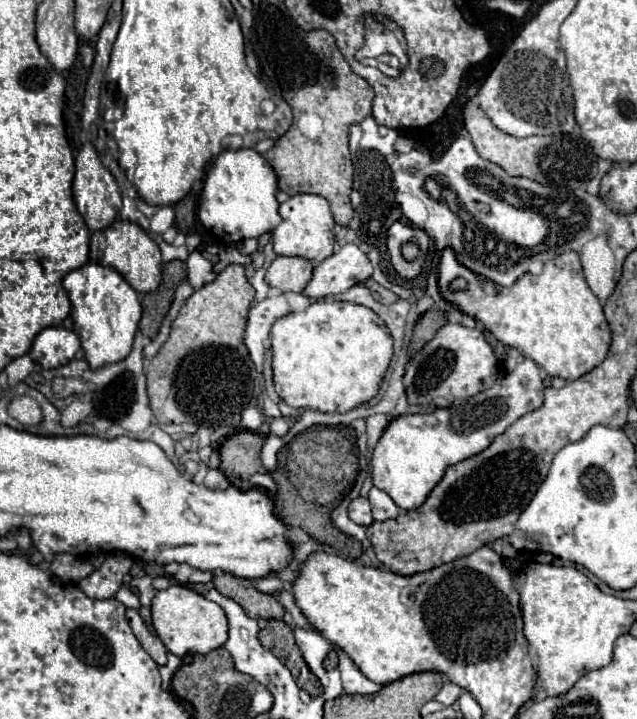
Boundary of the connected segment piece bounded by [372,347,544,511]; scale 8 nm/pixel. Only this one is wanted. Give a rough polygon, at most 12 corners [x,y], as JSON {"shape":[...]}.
{"shape":[[510,347],[496,383],[390,419],[372,481],[420,507],[448,465],[542,405],[538,365]]}

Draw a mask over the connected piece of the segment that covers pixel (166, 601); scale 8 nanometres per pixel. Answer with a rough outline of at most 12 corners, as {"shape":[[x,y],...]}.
{"shape":[[178,583],[154,595],[152,623],[178,657],[228,641],[222,607]]}

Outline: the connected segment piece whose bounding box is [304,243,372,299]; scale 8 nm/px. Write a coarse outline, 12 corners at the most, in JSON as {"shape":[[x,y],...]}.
{"shape":[[354,243],[320,261],[304,289],[308,297],[348,291],[372,275]]}

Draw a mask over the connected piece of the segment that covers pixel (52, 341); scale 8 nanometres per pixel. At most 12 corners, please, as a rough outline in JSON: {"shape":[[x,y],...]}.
{"shape":[[64,327],[38,333],[28,355],[44,369],[70,363],[80,337]]}

